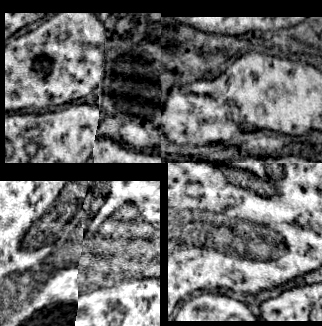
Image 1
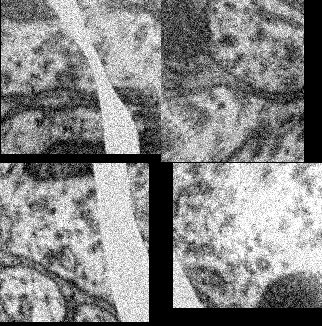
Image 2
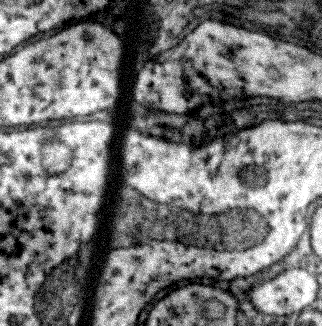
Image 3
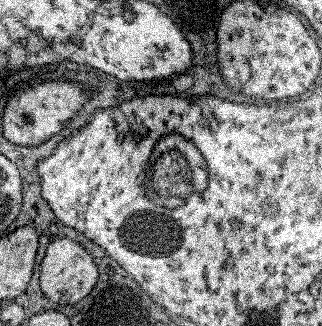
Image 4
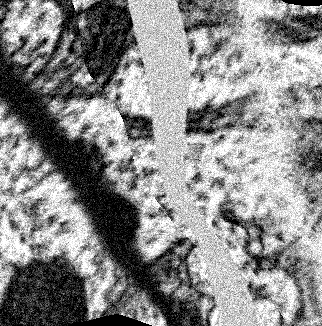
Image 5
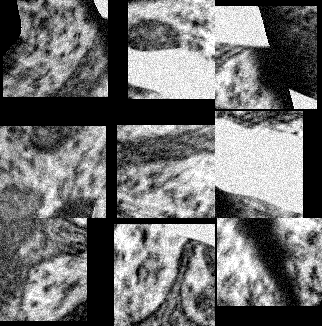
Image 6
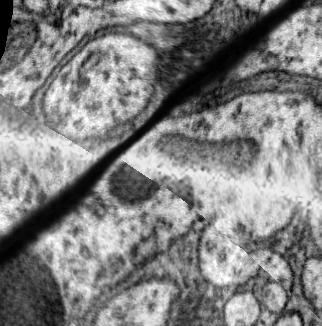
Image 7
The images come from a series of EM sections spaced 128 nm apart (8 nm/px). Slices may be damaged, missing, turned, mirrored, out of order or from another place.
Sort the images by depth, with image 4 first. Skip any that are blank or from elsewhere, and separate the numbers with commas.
4, 5, 7, 2, 6, 1, 3

